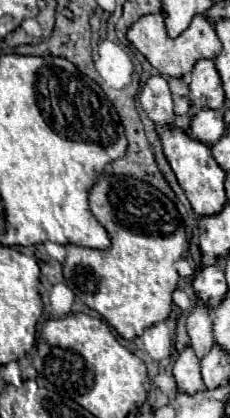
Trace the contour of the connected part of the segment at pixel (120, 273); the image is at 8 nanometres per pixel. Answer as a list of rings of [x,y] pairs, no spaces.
[[[110,177],[94,183],[88,195],[90,209],[100,225],[108,231],[112,245],[104,251],[94,251],[88,247],[66,245],[66,261],[64,261],[64,281],[74,291],[78,299],[82,299],[90,309],[98,311],[120,337],[134,339],[144,333],[144,329],[166,321],[172,311],[172,293],[178,285],[178,273],[174,263],[188,253],[188,239],[184,233],[184,223],[176,205],[154,185],[138,179],[126,177]]]

